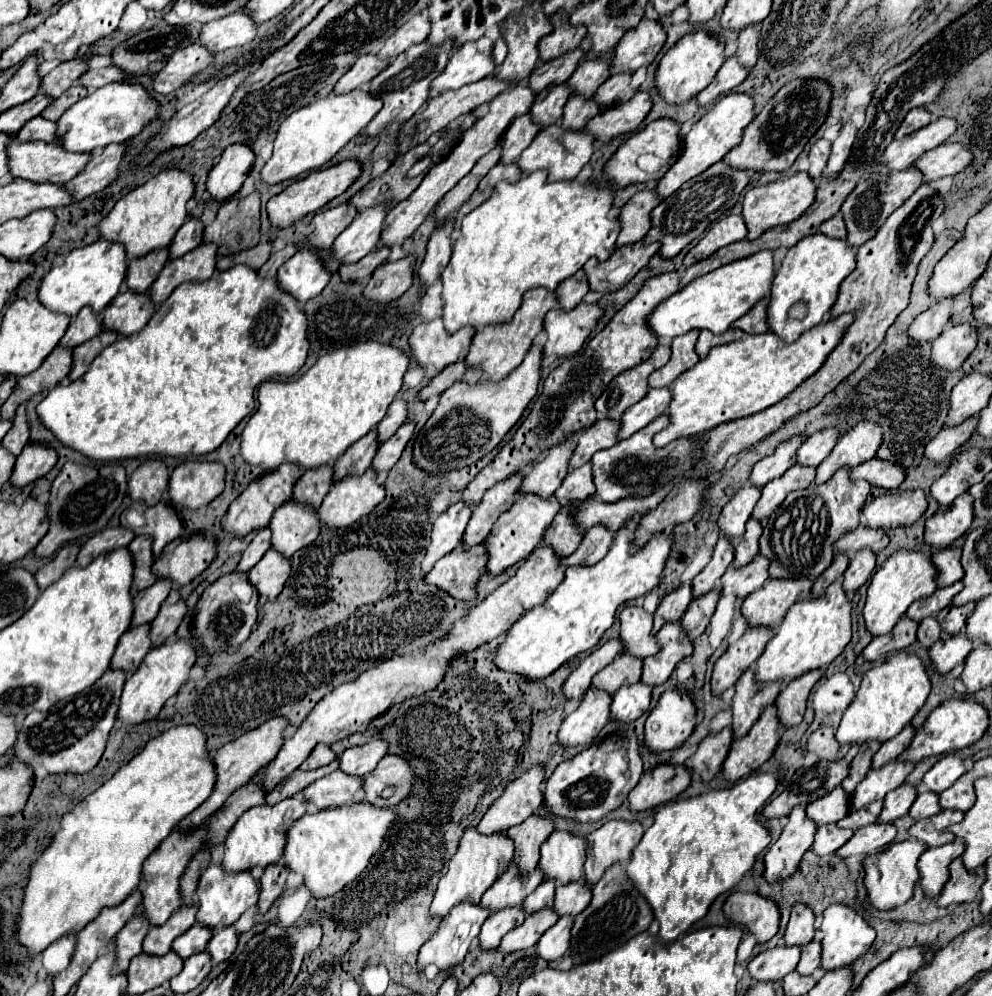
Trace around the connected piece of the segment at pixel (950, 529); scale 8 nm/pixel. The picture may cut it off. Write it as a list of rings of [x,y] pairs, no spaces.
[[[962,494],[952,502],[946,512],[936,512],[932,518],[926,520],[924,540],[936,548],[948,548],[956,538],[960,538],[972,524],[974,510],[972,510],[972,496]]]

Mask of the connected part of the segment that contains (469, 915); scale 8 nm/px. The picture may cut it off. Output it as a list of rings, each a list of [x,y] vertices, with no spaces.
[[[462,902],[456,906],[456,910],[452,910],[448,914],[448,918],[444,918],[436,930],[436,934],[420,948],[418,954],[418,972],[424,972],[428,964],[434,964],[438,968],[438,972],[448,972],[452,966],[458,966],[460,962],[464,962],[464,956],[470,948],[470,942],[478,936],[482,922],[488,918],[488,910],[482,910],[480,906]]]

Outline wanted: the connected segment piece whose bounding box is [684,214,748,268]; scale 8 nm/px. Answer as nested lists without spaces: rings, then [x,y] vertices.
[[[728,214],[724,216],[722,220],[718,220],[710,230],[708,234],[686,254],[684,258],[684,266],[692,266],[704,258],[708,258],[710,254],[714,254],[716,250],[732,244],[732,242],[738,242],[738,240],[744,240],[748,234],[746,230],[746,224],[742,220],[742,216],[734,216],[734,214]]]

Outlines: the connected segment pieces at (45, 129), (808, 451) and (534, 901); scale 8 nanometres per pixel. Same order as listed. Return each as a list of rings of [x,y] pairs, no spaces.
[[[38,116],[32,122],[26,122],[16,136],[20,140],[54,140],[56,138],[56,122],[48,122],[46,118]]]
[[[822,430],[822,432],[812,434],[798,448],[796,464],[800,464],[800,466],[814,466],[816,468],[830,454],[830,450],[834,448],[838,436],[840,436],[838,430]]]
[[[546,880],[542,882],[534,894],[530,894],[526,900],[524,900],[524,914],[532,914],[532,910],[544,910],[548,906],[552,906],[554,902],[554,888],[556,888],[556,882],[554,880]]]

